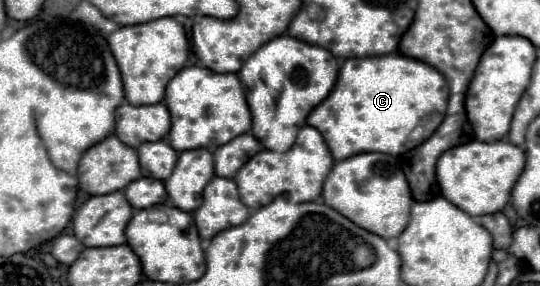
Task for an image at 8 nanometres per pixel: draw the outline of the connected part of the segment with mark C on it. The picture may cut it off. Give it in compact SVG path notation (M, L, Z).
M390 53L380 57L346 59L332 93L308 115L308 125L316 127L322 133L336 161L368 151L402 155L424 143L438 129L446 115L446 107L448 107L448 83L436 69L432 69L432 65L404 57L402 53Z

